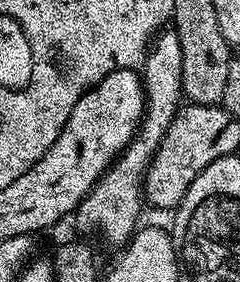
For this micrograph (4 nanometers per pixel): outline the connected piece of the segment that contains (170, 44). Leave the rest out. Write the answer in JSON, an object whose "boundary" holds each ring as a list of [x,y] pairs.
{"boundary":[[[162,31],[158,33],[150,44],[149,53],[145,57],[143,66],[145,116],[141,119],[141,125],[133,134],[131,143],[117,156],[113,166],[100,177],[97,186],[83,198],[81,206],[76,212],[76,216],[81,217],[82,227],[90,229],[93,233],[98,233],[109,245],[118,245],[118,247],[128,245],[133,234],[142,224],[141,205],[143,206],[145,176],[159,143],[163,143],[163,135],[167,131],[167,127],[171,127],[171,119],[177,114],[178,108],[182,104],[182,75],[183,47],[179,47],[176,32]]]}

